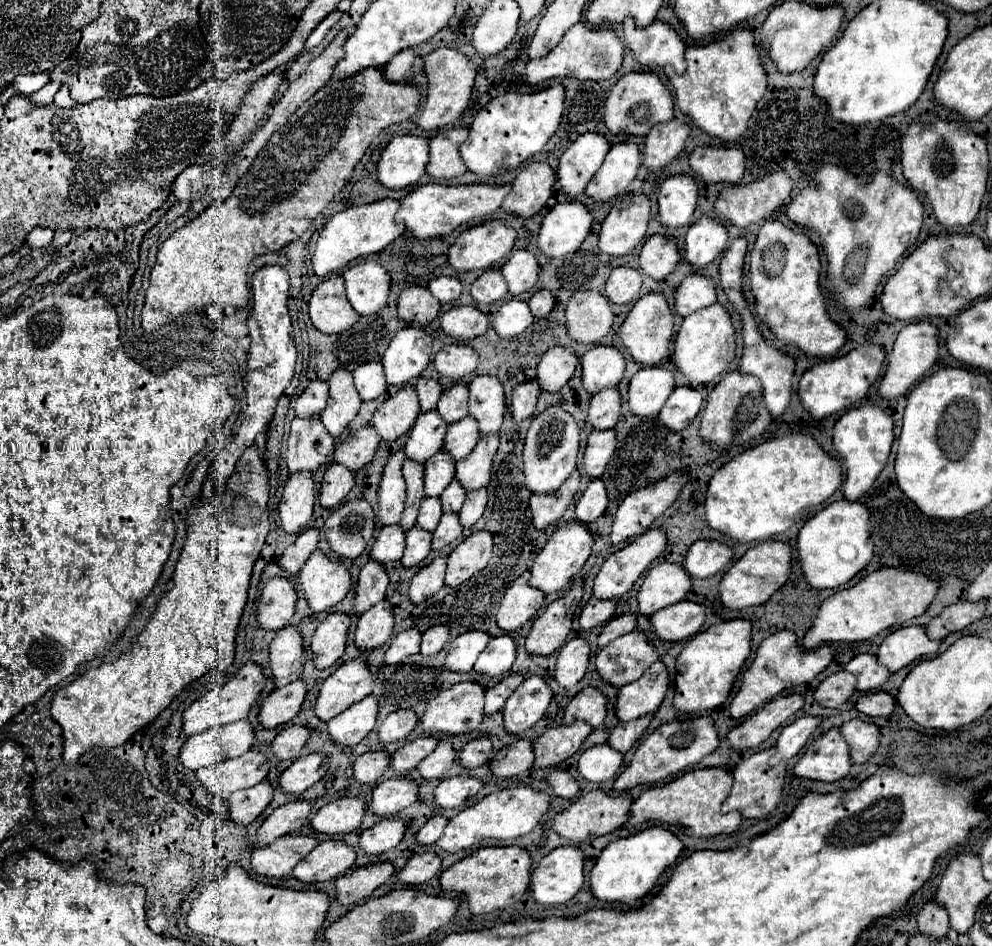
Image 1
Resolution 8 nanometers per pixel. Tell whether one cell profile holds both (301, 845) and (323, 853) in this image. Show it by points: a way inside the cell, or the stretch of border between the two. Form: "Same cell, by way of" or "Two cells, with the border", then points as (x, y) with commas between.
Two cells, with the border (291, 877), (296, 864), (312, 852), (319, 842)

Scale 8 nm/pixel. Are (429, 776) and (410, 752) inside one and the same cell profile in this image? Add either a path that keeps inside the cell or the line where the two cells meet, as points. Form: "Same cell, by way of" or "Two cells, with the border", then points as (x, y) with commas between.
Two cells, with the border (417, 769), (418, 764), (421, 764), (424, 761), (424, 758), (426, 758), (426, 756), (429, 756), (436, 749), (436, 746), (439, 744), (440, 738)

